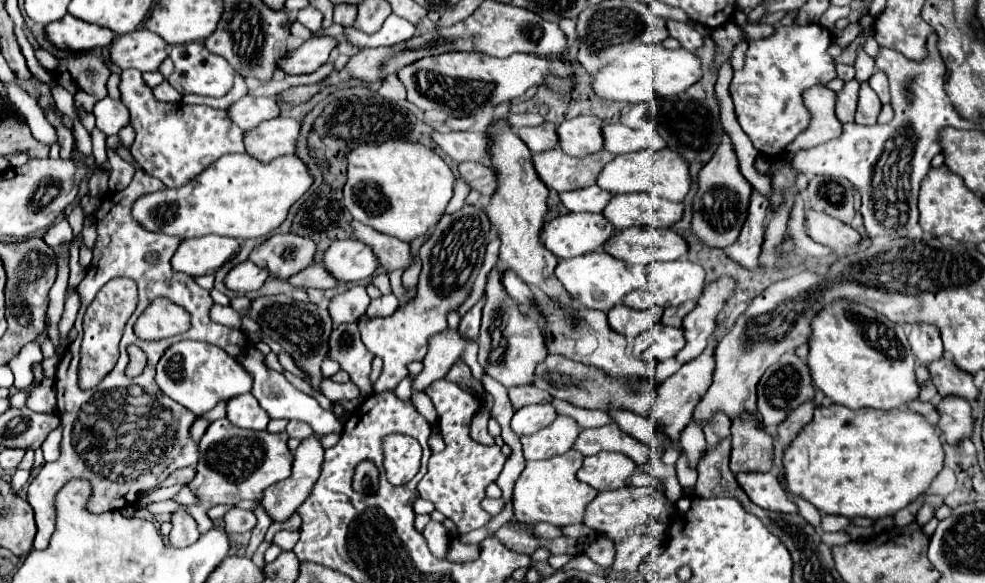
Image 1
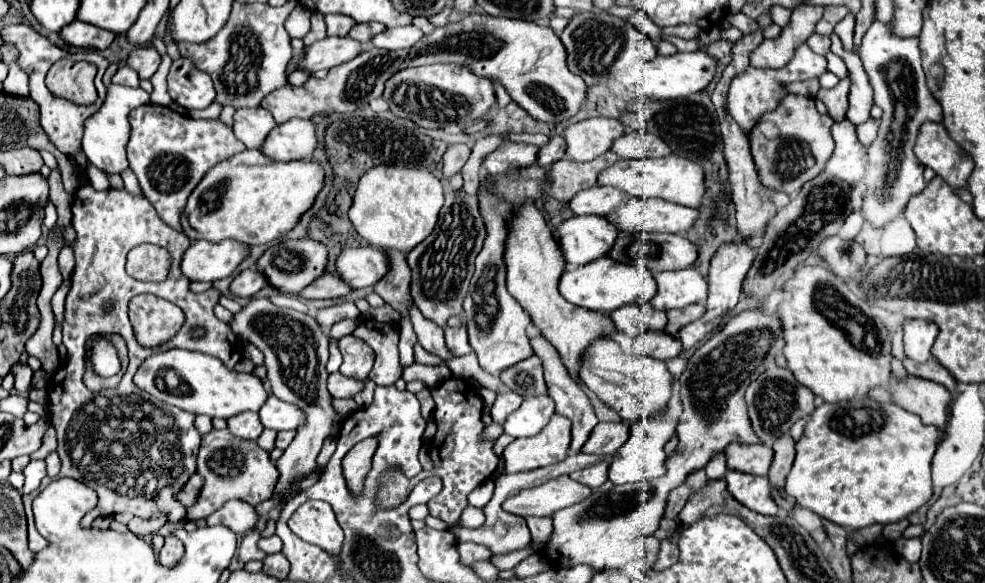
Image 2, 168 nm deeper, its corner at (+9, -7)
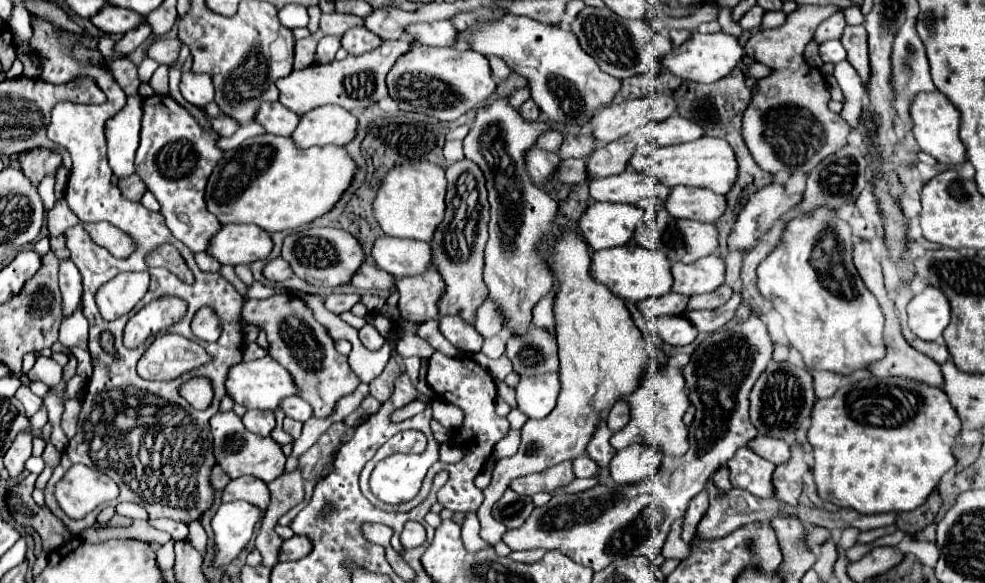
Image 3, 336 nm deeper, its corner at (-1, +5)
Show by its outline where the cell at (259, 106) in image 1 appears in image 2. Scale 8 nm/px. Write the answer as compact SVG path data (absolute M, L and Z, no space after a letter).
M242 108L234 114L234 134L246 148L262 148L266 136L276 126L276 120L264 108Z

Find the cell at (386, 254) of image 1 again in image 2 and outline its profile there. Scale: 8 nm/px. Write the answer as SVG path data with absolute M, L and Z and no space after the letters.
M390 252L390 260L394 260L394 272L390 272L390 276L382 280L382 284L376 284L374 292L382 296L384 302L390 304L400 316L408 316L408 310L412 306L410 266L402 252Z

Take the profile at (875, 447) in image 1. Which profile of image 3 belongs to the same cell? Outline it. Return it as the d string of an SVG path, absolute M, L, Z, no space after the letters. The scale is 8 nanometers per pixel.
M868 378L836 390L832 398L816 400L812 408L812 426L808 442L814 452L812 476L816 492L840 508L854 508L860 514L904 512L922 506L940 478L954 466L948 438L960 430L960 418L950 406L948 396L920 382L906 378Z

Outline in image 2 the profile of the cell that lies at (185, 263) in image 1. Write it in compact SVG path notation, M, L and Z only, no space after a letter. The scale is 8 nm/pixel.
M194 240L182 258L182 272L190 281L214 282L228 278L242 260L250 256L250 246L238 240L220 244Z

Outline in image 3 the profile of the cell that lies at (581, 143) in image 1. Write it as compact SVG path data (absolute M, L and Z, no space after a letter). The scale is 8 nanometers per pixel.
M658 92L638 100L610 104L592 116L588 126L598 144L610 144L612 140L626 136L632 128L666 120L674 110L676 104L672 96Z

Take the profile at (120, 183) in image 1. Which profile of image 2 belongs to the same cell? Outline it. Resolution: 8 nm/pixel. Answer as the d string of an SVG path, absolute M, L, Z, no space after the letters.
M112 84L108 88L108 96L102 108L94 116L90 116L90 120L86 120L82 148L90 164L94 164L96 168L108 174L122 174L128 168L128 160L126 160L126 144L130 138L128 114L142 104L150 104L150 96L142 88L128 88L118 84Z

